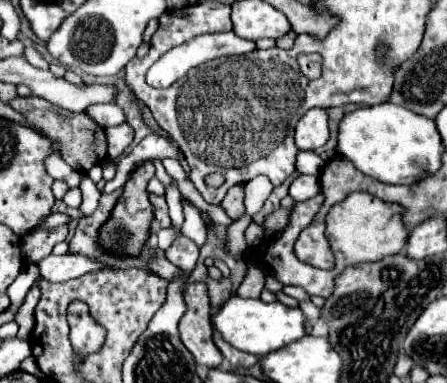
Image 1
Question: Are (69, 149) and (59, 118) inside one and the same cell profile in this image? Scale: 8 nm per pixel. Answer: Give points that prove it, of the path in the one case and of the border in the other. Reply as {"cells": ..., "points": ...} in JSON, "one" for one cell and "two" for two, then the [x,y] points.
{"cells":"one","points":[[65,134]]}

